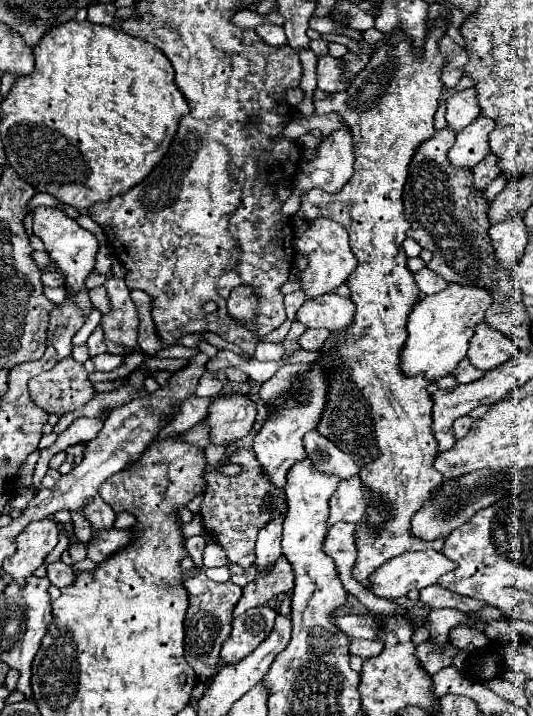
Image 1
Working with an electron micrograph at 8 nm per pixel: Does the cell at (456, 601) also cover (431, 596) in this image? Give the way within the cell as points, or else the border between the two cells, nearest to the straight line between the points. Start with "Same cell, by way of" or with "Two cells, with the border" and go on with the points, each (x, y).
Same cell, by way of (444, 600)

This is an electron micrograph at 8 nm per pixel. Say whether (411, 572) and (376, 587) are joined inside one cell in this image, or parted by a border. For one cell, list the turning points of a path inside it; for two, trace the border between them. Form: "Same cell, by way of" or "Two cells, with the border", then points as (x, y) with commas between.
Same cell, by way of (400, 586)

